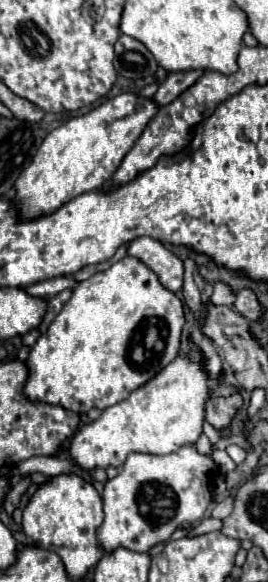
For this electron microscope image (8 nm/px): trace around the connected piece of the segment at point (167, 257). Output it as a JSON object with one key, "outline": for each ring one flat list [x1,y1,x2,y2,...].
{"outline":[[138,237,128,245,128,255,142,261,158,275,164,289,176,293,182,289,182,261,152,237]]}

